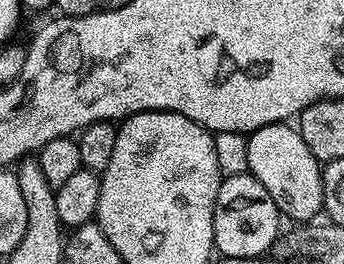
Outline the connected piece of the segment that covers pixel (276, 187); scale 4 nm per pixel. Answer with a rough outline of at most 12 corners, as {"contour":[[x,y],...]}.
{"contour":[[292,123],[248,133],[248,175],[278,213],[325,206],[323,164]]}

